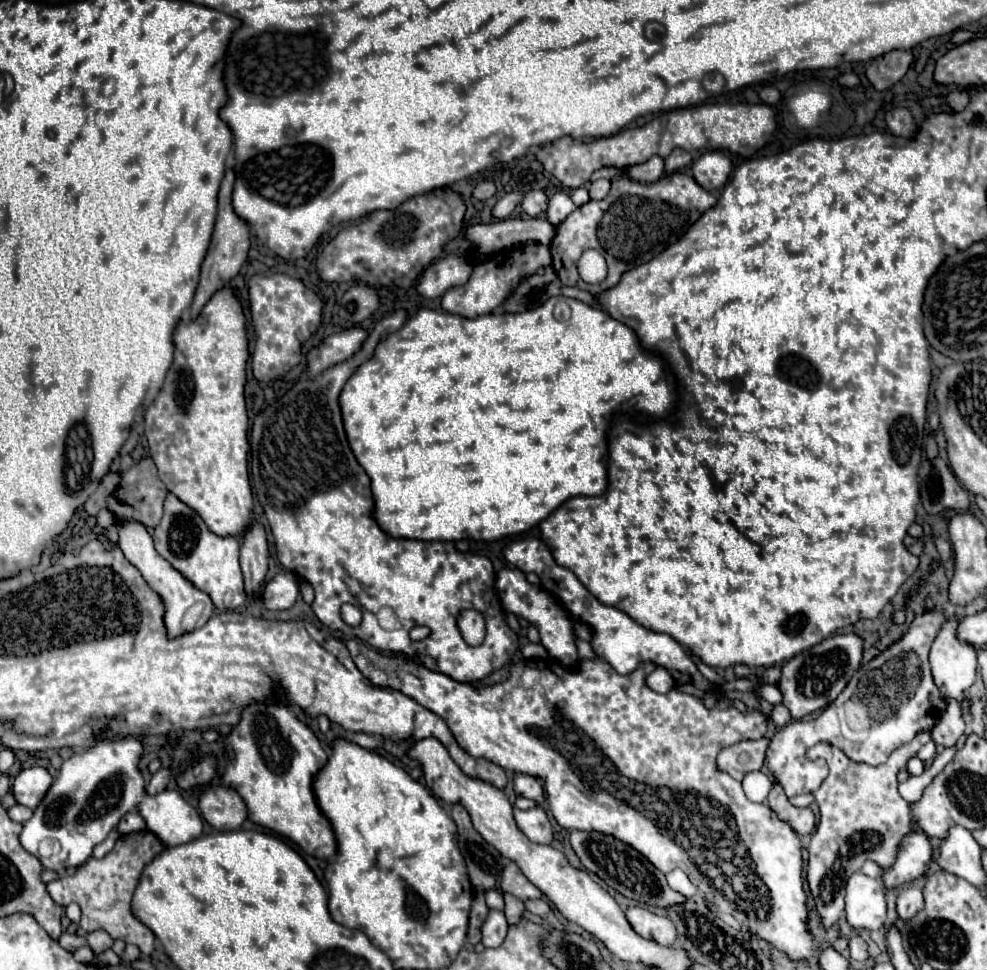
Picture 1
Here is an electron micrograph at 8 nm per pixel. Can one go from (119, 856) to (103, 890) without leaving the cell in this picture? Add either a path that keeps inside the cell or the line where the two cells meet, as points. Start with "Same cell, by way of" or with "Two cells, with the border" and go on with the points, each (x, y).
Same cell, by way of (107, 877)

